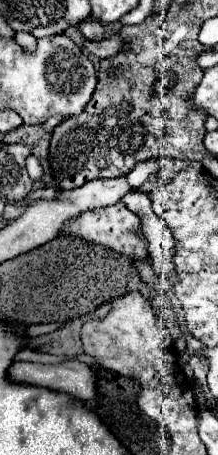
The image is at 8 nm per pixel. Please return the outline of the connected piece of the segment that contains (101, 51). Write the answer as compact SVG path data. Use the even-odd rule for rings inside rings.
M111 35L111 37L103 39L103 41L89 41L89 39L83 39L83 47L85 47L89 53L97 55L99 59L113 57L113 55L117 55L117 53L123 49L121 39L119 39L117 35Z

